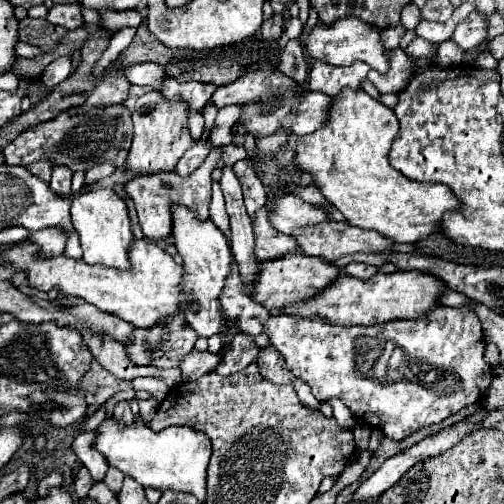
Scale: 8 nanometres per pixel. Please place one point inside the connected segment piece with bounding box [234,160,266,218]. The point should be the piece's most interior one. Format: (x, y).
(254, 196)

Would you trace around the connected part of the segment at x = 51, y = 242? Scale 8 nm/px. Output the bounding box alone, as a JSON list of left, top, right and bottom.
[32,228,66,258]

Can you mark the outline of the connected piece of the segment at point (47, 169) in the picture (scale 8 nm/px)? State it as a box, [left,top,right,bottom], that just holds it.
[28,160,52,182]

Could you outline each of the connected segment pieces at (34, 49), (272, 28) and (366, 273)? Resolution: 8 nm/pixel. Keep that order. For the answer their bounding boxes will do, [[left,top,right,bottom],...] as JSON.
[[15,42,43,58],[260,14,282,40],[344,262,378,280]]

